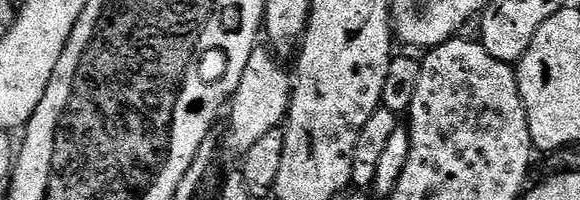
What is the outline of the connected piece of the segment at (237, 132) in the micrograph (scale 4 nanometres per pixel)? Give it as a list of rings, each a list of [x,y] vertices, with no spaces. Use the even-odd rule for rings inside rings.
[[[257,47],[252,50],[250,60],[246,62],[246,71],[242,71],[242,79],[238,83],[238,87],[232,93],[232,100],[228,113],[228,137],[226,133],[226,149],[237,155],[246,154],[261,139],[262,135],[267,135],[269,131],[281,128],[285,124],[288,115],[288,104],[292,98],[293,78],[286,70],[280,66],[280,61],[271,53],[271,48],[263,49]]]

